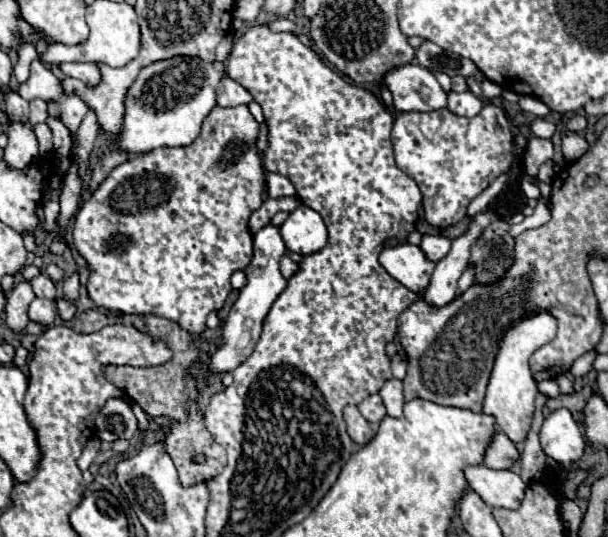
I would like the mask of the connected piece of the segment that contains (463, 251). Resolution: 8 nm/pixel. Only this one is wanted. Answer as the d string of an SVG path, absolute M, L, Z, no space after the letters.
M484 209L476 213L470 219L468 231L452 241L450 253L436 263L436 269L430 277L430 285L424 291L426 303L434 307L442 307L456 297L458 279L470 263L470 247L478 241L478 235L482 235L482 231L492 223L492 219L494 219L492 209Z

